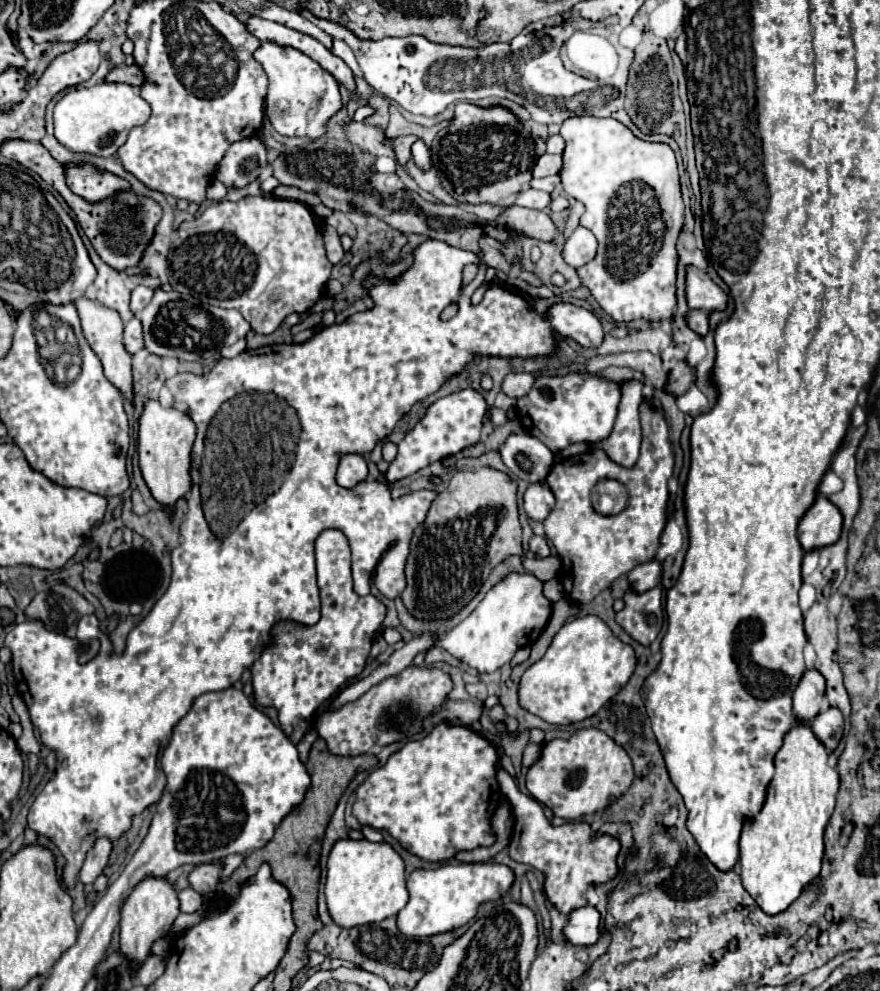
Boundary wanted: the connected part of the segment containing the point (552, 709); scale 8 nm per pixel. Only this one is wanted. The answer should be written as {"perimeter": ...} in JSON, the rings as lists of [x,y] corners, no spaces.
{"perimeter":[[[596,615],[578,617],[574,621],[564,623],[564,627],[552,639],[546,655],[524,671],[518,683],[518,703],[522,709],[526,709],[532,715],[538,715],[546,723],[554,723],[554,725],[578,723],[594,715],[606,701],[610,701],[626,685],[634,667],[636,667],[634,649],[630,645],[624,645],[618,637],[614,637],[610,627],[600,617]]]}

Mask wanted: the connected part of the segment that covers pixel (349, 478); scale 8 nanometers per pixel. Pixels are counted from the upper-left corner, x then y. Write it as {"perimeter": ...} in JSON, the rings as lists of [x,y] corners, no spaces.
{"perimeter":[[[350,453],[350,455],[344,455],[340,459],[338,473],[336,473],[336,481],[340,487],[350,489],[356,483],[364,481],[366,477],[368,477],[368,467],[366,467],[366,459],[362,455]]]}

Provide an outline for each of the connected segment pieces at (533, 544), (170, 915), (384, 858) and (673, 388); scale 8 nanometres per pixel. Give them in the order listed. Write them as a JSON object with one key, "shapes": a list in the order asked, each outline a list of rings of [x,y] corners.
{"shapes":[[[[532,535],[532,539],[528,541],[528,549],[538,557],[548,557],[550,555],[550,547],[546,543],[544,537],[538,537],[538,535]]],[[[144,877],[128,895],[122,907],[122,919],[120,919],[120,951],[134,963],[134,969],[138,969],[150,955],[150,947],[156,939],[164,937],[174,919],[180,915],[178,909],[178,893],[174,889],[174,883],[166,877]]],[[[342,839],[330,851],[326,875],[326,903],[330,917],[340,927],[360,927],[380,923],[398,915],[408,903],[406,873],[402,857],[388,843],[370,843],[366,839]]],[[[680,361],[668,375],[666,391],[674,397],[680,397],[692,385],[692,367],[686,361]]]]}

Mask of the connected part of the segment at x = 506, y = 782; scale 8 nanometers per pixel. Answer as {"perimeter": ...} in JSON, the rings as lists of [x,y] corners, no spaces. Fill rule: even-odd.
{"perimeter":[[[500,769],[496,775],[502,793],[508,797],[514,815],[514,827],[510,835],[510,857],[518,863],[532,865],[534,869],[546,875],[546,895],[548,899],[568,915],[574,907],[586,905],[582,893],[592,883],[606,883],[618,871],[616,855],[618,855],[618,839],[608,835],[596,835],[588,823],[564,823],[560,827],[552,827],[550,821],[544,817],[542,807],[532,797],[518,791],[514,779]]]}

